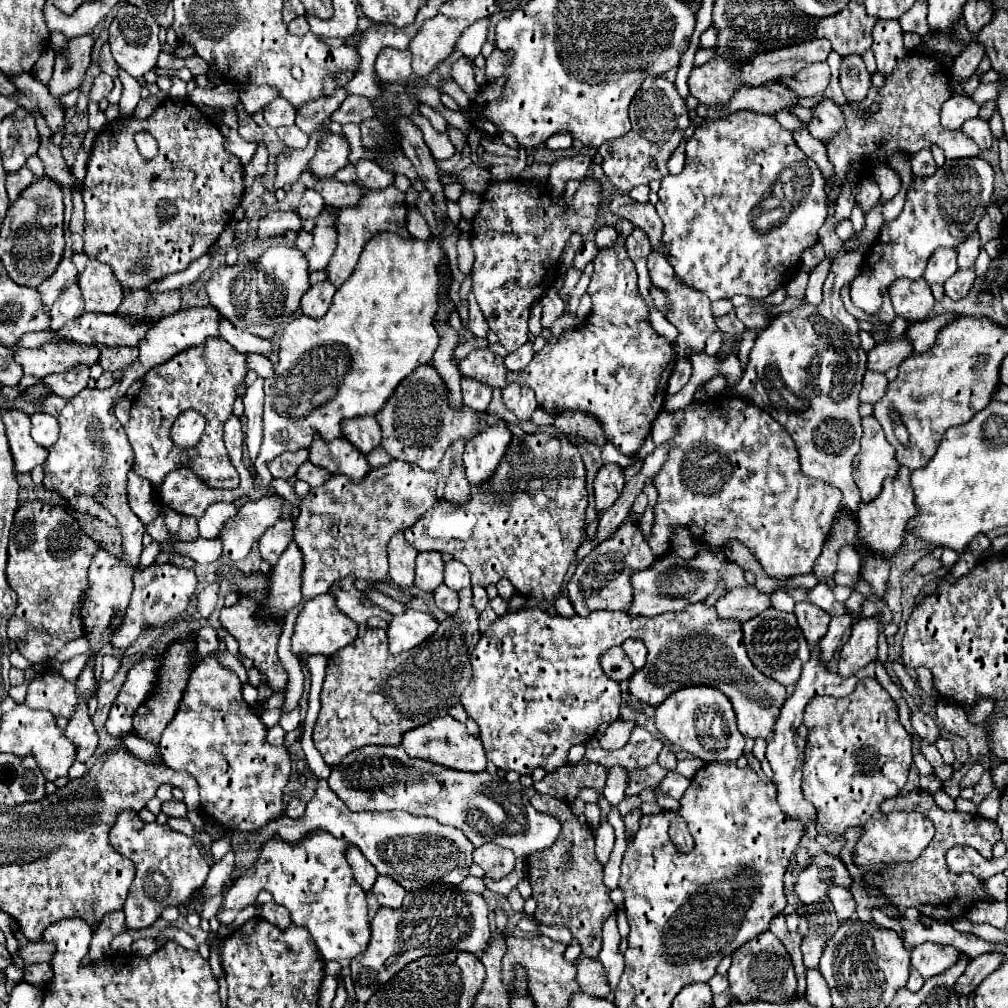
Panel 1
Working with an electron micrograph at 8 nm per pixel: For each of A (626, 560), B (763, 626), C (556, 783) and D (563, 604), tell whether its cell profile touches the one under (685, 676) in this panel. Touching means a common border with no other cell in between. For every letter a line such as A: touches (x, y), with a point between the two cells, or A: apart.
A: touches (589, 614)
B: touches (755, 666)
C: touches (557, 769)
D: touches (566, 616)

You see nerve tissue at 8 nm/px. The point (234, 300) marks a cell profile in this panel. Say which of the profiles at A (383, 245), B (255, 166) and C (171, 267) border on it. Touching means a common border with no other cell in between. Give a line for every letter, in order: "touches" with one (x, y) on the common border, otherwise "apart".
A: touches (284, 326)
B: apart
C: apart

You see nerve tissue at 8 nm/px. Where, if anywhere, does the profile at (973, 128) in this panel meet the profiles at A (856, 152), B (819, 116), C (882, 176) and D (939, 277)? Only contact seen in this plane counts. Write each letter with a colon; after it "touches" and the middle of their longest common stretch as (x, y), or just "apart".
A: touches (972, 140)
B: apart
C: apart
D: apart

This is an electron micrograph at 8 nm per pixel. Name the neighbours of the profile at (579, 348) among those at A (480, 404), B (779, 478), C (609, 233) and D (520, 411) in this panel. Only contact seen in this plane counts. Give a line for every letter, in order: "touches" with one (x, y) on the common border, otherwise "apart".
A: touches (477, 381)
B: touches (653, 421)
C: touches (611, 245)
D: touches (527, 386)

